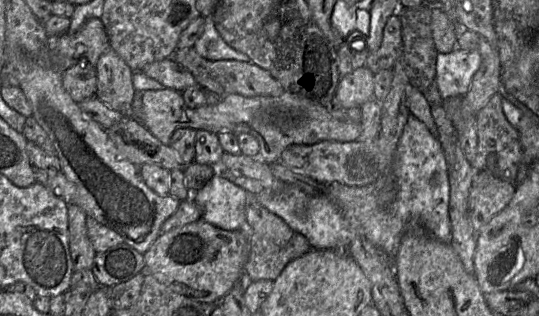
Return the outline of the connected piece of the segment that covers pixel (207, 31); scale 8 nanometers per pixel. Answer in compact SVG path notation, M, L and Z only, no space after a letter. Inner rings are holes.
M212 16L204 18L203 33L193 48L200 56L211 61L237 60L251 62L251 59L246 54L231 48L222 39L215 28Z

